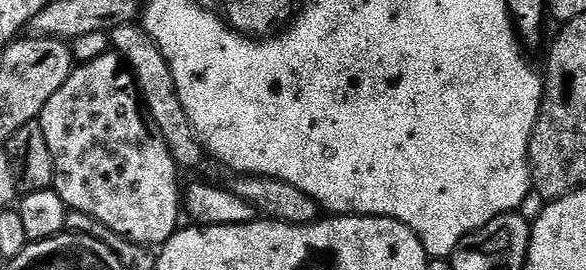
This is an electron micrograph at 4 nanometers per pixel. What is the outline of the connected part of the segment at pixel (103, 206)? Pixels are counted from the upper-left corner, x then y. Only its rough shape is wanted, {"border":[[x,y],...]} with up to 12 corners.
{"border":[[120,54],[37,121],[53,188],[124,240],[180,229],[180,167]]}

